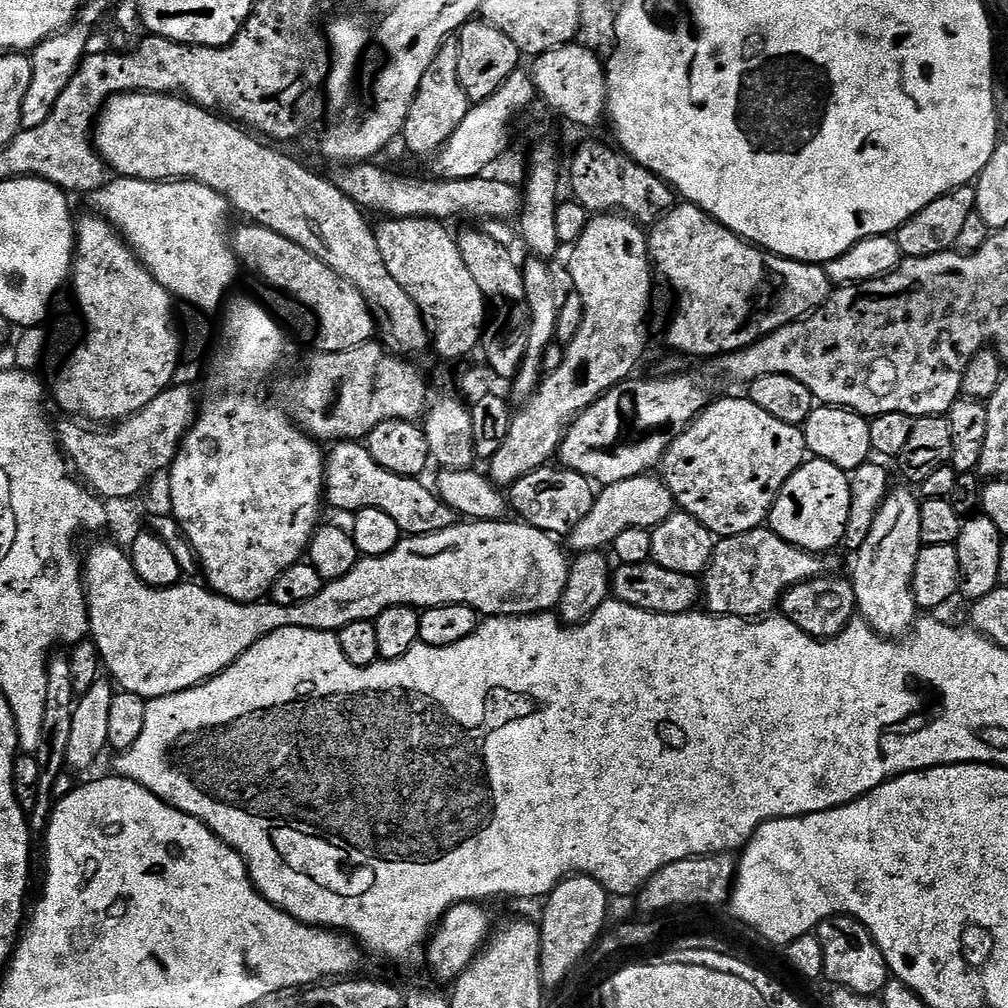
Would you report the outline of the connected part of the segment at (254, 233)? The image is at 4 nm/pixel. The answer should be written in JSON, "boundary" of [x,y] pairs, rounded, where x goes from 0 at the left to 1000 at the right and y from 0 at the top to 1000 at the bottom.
{"boundary":[[[242,220],[235,230],[233,227],[229,231],[228,241],[235,259],[241,265],[243,262],[256,277],[263,278],[268,285],[291,294],[306,305],[307,312],[313,316],[310,337],[313,340],[314,350],[351,347],[374,332],[375,318],[363,295],[350,282],[343,280],[339,272],[327,268],[323,260],[308,252],[308,248],[300,248],[300,244],[288,240],[288,236],[249,220]]]}

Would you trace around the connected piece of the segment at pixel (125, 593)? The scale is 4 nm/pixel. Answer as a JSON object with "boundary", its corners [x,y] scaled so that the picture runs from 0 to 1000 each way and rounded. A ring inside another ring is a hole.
{"boundary":[[[503,515],[453,518],[448,524],[435,526],[435,530],[407,532],[398,535],[397,539],[391,542],[391,546],[387,546],[383,550],[360,553],[353,559],[351,565],[347,565],[347,569],[343,569],[334,575],[324,576],[320,580],[318,587],[313,589],[310,593],[284,601],[276,601],[269,597],[237,599],[231,595],[225,595],[223,591],[217,591],[215,587],[210,586],[205,581],[199,581],[197,583],[196,580],[186,579],[186,577],[180,577],[171,583],[150,583],[149,581],[145,581],[145,577],[141,577],[141,573],[137,573],[137,569],[131,561],[131,553],[124,545],[122,548],[115,540],[95,540],[88,546],[87,552],[85,548],[81,556],[81,574],[87,593],[87,626],[89,628],[89,634],[94,639],[95,644],[99,646],[99,654],[102,662],[105,664],[105,667],[108,667],[106,670],[116,680],[119,678],[118,682],[122,686],[132,687],[133,688],[142,690],[144,695],[153,696],[159,690],[191,683],[202,678],[202,676],[208,674],[210,671],[214,671],[217,667],[229,661],[244,645],[248,645],[248,641],[252,641],[252,637],[256,637],[260,633],[272,629],[272,625],[280,625],[281,623],[307,623],[308,625],[334,628],[339,621],[347,621],[347,617],[359,617],[360,615],[372,616],[373,611],[379,609],[379,605],[387,605],[391,601],[405,601],[414,605],[420,605],[422,603],[430,603],[431,601],[438,601],[439,599],[461,599],[469,603],[473,609],[480,613],[485,611],[531,611],[533,609],[547,608],[555,600],[560,579],[563,576],[564,557],[563,555],[560,556],[561,545],[559,543],[556,545],[552,541],[555,539],[545,529],[534,526],[530,522],[519,518],[511,518],[512,520],[504,519],[505,517]]]}

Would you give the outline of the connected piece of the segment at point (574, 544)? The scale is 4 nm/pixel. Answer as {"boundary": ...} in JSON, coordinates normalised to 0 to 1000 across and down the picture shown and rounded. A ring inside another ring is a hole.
{"boundary":[[[640,470],[629,474],[621,474],[617,478],[600,480],[591,488],[591,497],[589,502],[585,502],[585,510],[581,510],[581,514],[577,514],[577,518],[573,518],[573,522],[569,522],[569,526],[563,533],[562,540],[563,539],[563,543],[564,545],[567,543],[568,549],[571,550],[599,546],[607,541],[609,534],[613,534],[613,530],[617,530],[617,526],[625,526],[626,524],[646,526],[657,518],[661,518],[661,514],[665,514],[668,507],[669,497],[667,491],[654,471]]]}

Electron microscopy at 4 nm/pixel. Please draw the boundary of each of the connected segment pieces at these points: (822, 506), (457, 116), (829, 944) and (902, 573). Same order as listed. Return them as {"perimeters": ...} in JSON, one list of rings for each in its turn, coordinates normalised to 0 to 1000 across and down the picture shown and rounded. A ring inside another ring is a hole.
{"perimeters":[[[[809,454],[799,455],[794,465],[776,482],[771,490],[766,507],[762,510],[761,519],[767,528],[772,530],[780,538],[784,538],[789,544],[799,544],[802,548],[818,550],[824,544],[834,543],[839,530],[839,518],[843,512],[843,472],[831,462],[827,462],[818,456]]],[[[451,39],[441,40],[435,54],[427,62],[413,90],[411,101],[405,110],[401,122],[399,140],[413,155],[425,155],[436,152],[445,137],[458,125],[458,117],[462,117],[466,106],[464,95],[454,81],[454,50]]],[[[824,909],[808,922],[808,928],[815,935],[818,973],[856,988],[872,989],[876,985],[883,971],[881,955],[875,950],[875,942],[871,942],[860,921],[843,909]]],[[[886,483],[878,491],[855,542],[848,545],[849,557],[845,560],[845,571],[843,570],[850,608],[855,612],[858,619],[863,620],[870,629],[878,633],[896,632],[911,613],[909,594],[905,588],[905,569],[915,543],[913,538],[915,526],[913,496],[904,488],[904,486],[906,487],[904,483],[901,483],[902,485],[888,484]]]]}

